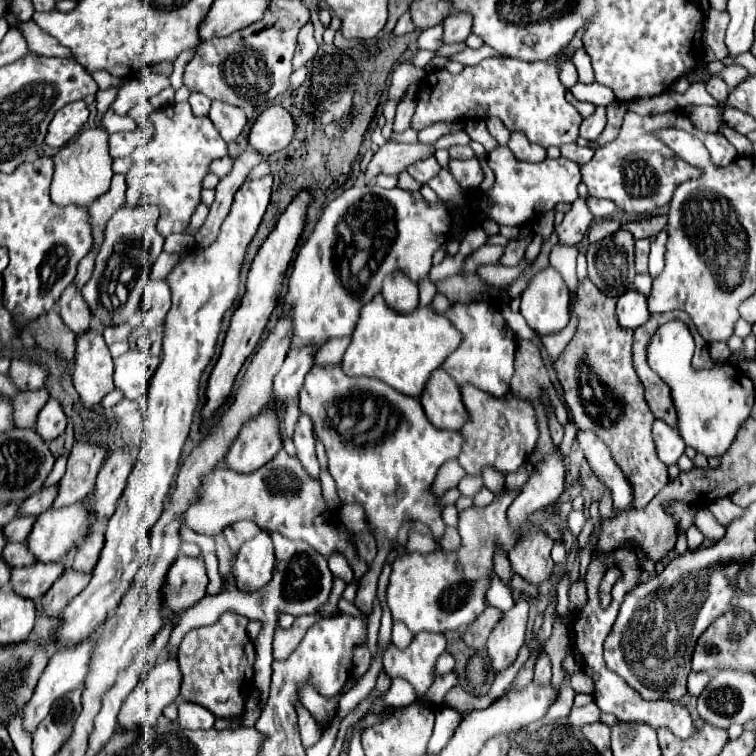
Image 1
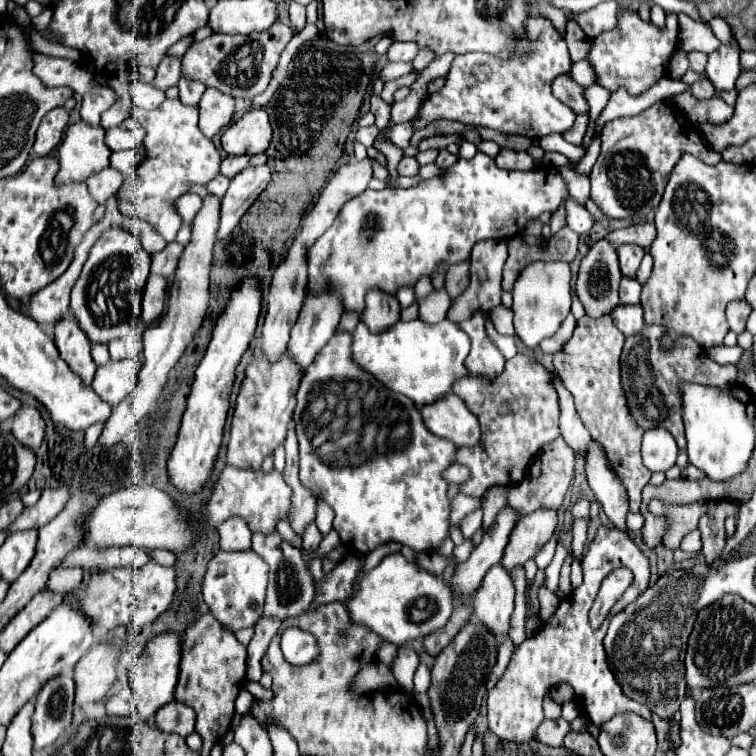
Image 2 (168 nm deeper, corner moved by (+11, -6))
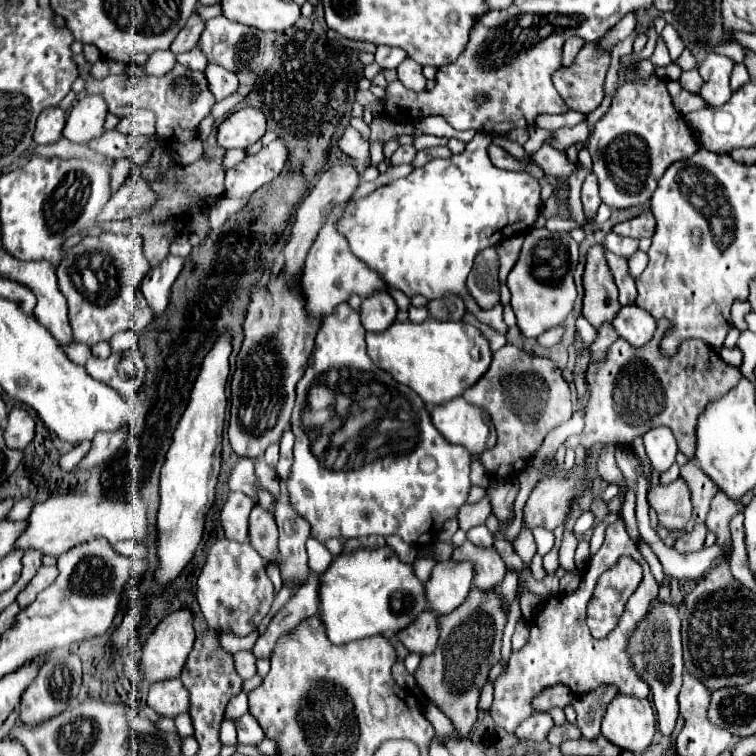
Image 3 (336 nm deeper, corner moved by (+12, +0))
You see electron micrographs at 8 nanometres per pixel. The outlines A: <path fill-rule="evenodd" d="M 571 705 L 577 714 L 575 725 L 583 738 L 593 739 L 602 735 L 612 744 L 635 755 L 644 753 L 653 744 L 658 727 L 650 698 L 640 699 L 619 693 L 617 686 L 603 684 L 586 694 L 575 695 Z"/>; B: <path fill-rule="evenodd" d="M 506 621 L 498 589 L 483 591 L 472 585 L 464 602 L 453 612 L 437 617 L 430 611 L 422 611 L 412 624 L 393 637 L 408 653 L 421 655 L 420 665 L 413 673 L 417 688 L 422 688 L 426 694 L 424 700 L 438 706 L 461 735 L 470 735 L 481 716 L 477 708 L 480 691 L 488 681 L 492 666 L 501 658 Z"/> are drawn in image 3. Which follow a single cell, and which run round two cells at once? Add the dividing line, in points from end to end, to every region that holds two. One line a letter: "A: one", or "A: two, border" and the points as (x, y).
A: two, border (618, 692), (607, 704), (601, 717), (601, 734)
B: two, border (437, 617), (438, 636), (435, 647), (427, 654), (421, 656)

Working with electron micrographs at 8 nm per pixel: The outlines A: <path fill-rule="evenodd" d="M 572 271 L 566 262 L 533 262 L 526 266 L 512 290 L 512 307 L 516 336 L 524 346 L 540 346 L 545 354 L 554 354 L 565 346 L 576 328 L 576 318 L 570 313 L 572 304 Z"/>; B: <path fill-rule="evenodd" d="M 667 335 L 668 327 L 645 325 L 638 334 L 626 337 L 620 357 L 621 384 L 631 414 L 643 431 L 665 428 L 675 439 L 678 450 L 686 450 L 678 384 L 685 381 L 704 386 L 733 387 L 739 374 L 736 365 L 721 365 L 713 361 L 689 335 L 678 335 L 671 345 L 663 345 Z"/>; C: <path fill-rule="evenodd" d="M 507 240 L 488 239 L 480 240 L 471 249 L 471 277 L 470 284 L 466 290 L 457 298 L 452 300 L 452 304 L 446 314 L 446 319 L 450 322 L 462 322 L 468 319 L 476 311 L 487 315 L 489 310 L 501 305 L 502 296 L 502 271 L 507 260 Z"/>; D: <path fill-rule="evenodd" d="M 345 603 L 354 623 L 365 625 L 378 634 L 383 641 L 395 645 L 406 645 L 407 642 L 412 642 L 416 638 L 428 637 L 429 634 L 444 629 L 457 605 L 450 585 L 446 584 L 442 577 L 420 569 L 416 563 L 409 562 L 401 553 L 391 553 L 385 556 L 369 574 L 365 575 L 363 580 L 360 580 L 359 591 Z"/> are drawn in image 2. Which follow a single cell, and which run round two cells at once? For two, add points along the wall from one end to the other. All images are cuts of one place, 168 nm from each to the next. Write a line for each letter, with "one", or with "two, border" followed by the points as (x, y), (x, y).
A: two, border (569, 312), (559, 327), (551, 335), (543, 339), (539, 345)
B: one
C: one
D: one

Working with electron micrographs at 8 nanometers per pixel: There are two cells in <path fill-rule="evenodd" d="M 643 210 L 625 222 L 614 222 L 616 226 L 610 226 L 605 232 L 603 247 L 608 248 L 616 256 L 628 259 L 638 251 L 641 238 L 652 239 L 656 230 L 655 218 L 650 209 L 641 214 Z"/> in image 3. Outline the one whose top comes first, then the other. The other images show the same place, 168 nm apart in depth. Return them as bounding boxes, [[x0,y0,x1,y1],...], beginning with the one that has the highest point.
[[610,209,656,241],[603,229,639,259]]

